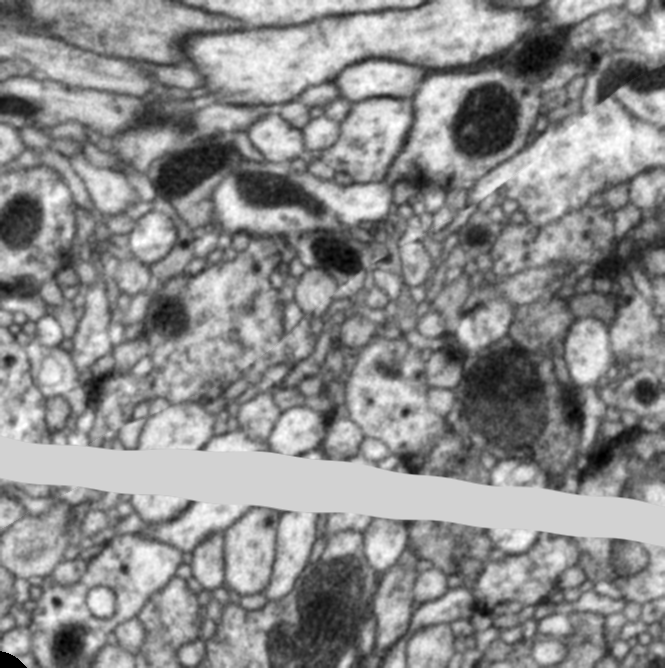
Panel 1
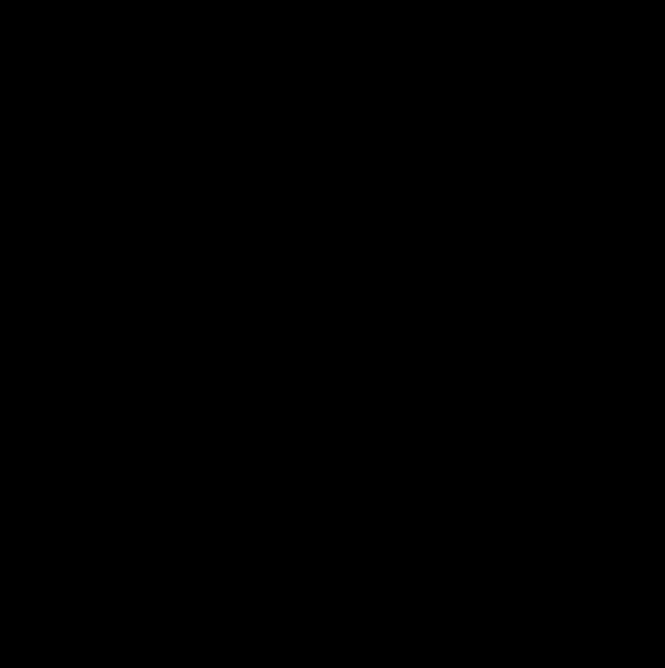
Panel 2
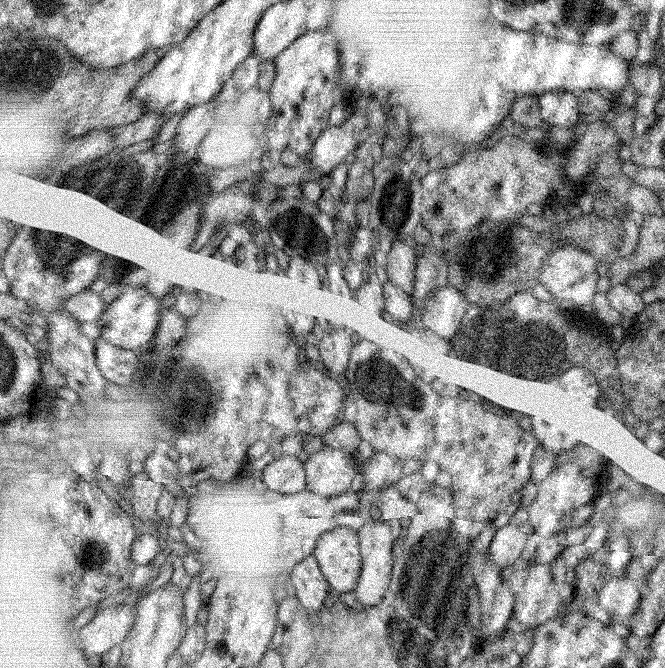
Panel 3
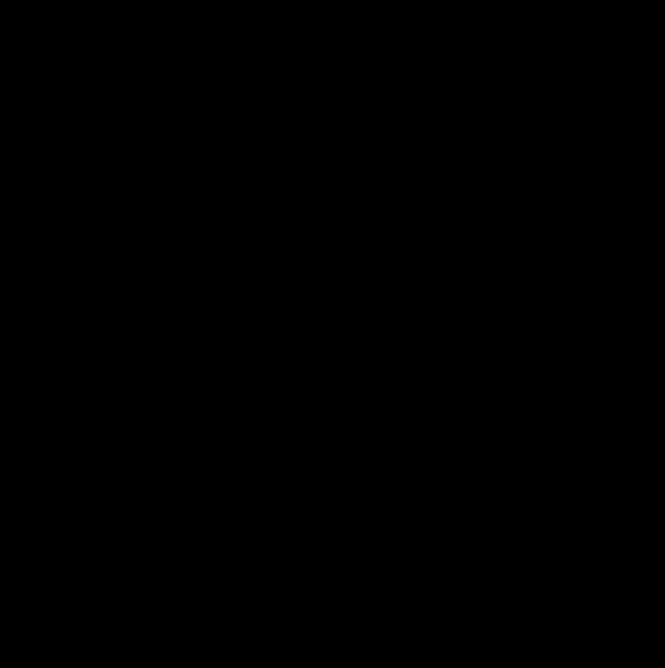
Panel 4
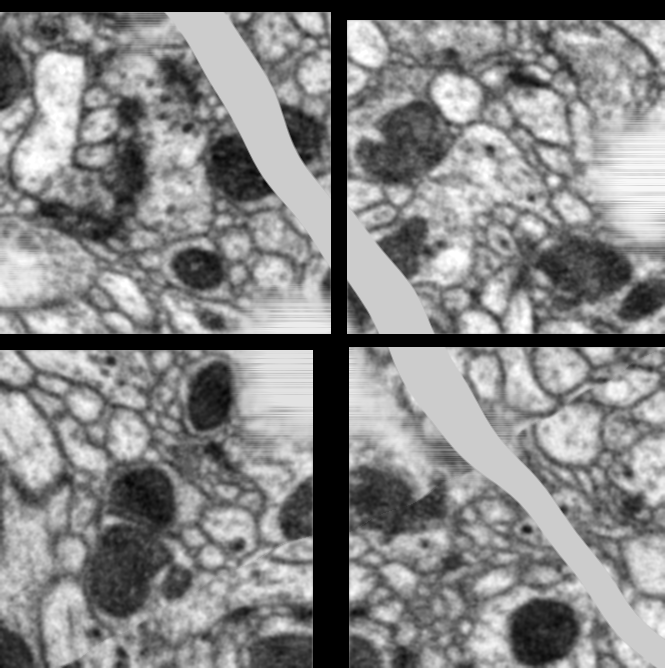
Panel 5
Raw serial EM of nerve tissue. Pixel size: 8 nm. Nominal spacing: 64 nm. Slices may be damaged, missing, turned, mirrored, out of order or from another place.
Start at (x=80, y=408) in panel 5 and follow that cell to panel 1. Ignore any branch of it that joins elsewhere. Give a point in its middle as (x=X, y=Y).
(x=322, y=134)

